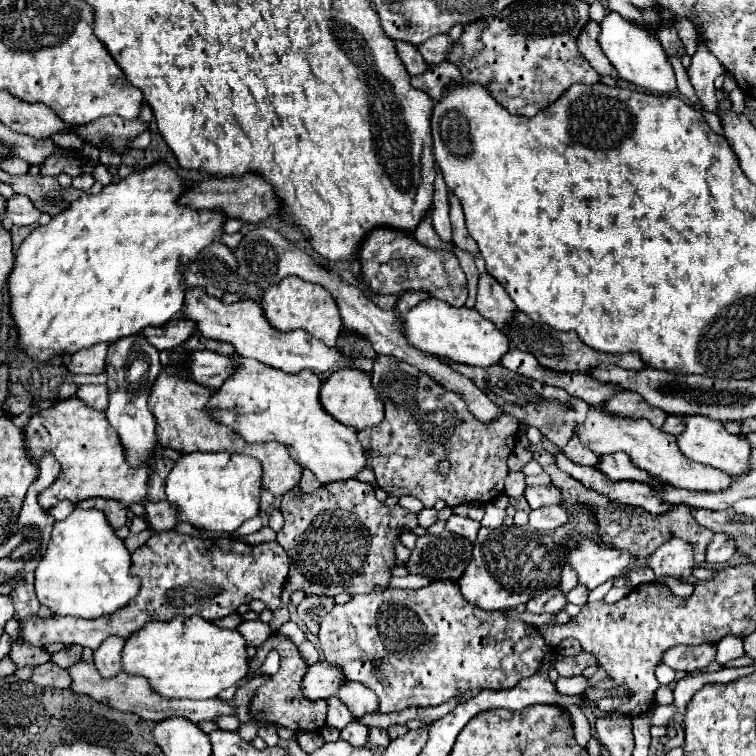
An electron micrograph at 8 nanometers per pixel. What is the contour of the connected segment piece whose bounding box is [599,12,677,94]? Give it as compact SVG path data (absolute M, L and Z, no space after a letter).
M615 12L605 14L599 26L601 26L599 46L623 80L635 84L637 88L645 88L647 92L657 92L657 94L667 94L677 90L671 62L667 60L661 42L649 30L629 24L625 18L617 16Z

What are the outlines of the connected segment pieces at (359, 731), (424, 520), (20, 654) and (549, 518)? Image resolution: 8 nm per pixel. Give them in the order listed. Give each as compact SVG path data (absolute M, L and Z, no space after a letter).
M351 722L341 730L341 738L353 746L367 746L365 736L369 735L369 727L359 722Z
M423 508L423 510L417 514L417 520L419 520L419 526L429 528L429 526L435 524L435 520L437 520L437 510L435 510L435 508Z
M13 644L9 656L17 668L23 666L39 666L51 660L51 654L43 648L33 648L31 644Z
M545 506L545 508L531 510L529 514L529 526L541 534L563 526L567 520L569 520L569 514L563 506Z

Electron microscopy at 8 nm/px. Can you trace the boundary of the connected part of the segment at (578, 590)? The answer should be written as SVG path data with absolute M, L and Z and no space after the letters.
M577 584L569 594L569 602L577 604L577 606L585 606L587 604L587 596L589 596L589 588L583 584Z

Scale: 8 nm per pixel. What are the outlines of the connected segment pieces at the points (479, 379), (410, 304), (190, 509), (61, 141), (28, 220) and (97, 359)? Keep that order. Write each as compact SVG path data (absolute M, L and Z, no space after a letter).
M449 364L449 366L457 368L457 372L469 376L477 384L477 388L481 388L489 396L489 400L499 404L499 408L505 408L505 412L515 416L521 424L539 428L541 434L551 444L555 444L559 450L573 436L573 424L577 424L577 420L585 420L585 408L589 408L589 404L583 402L581 398L567 394L563 388L545 386L537 380L515 374L507 368L503 368L501 364L497 364L495 368L461 368L461 364Z
M405 292L405 294L397 300L395 310L397 310L397 312L407 312L409 308L415 308L423 298L425 298L425 292Z
M193 452L183 454L167 476L167 502L177 508L179 522L189 522L201 530L235 532L245 520L259 514L259 492L261 492L261 464L253 456L237 456L231 452Z
M72 132L53 134L53 136L50 136L50 139L65 150L79 150L84 145L83 140Z
M13 194L5 202L5 214L9 216L11 224L29 226L37 224L43 218L43 212L37 212L37 208L33 208L33 202L23 194Z
M93 344L71 356L69 372L71 374L101 374L105 372L105 358L107 358L109 344Z

